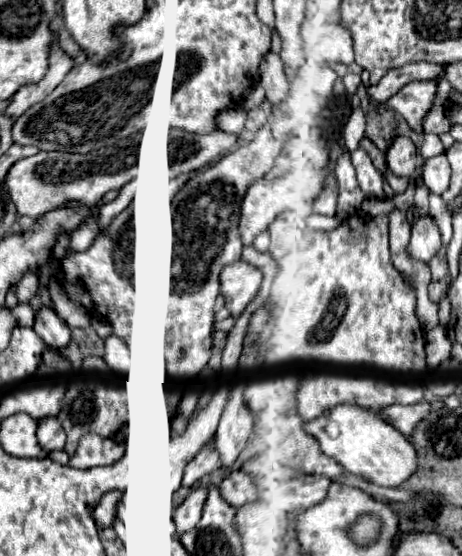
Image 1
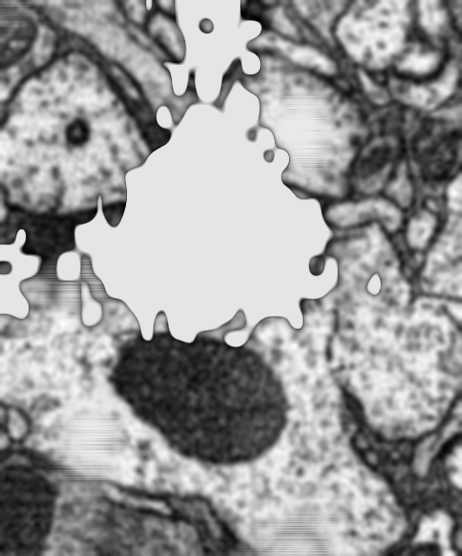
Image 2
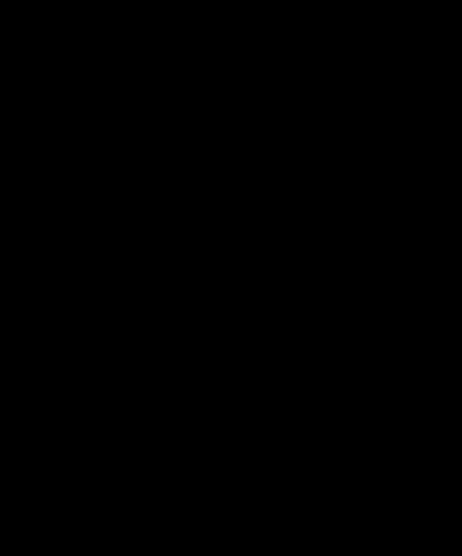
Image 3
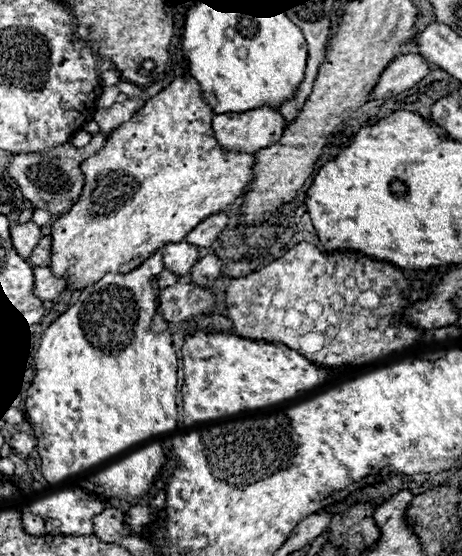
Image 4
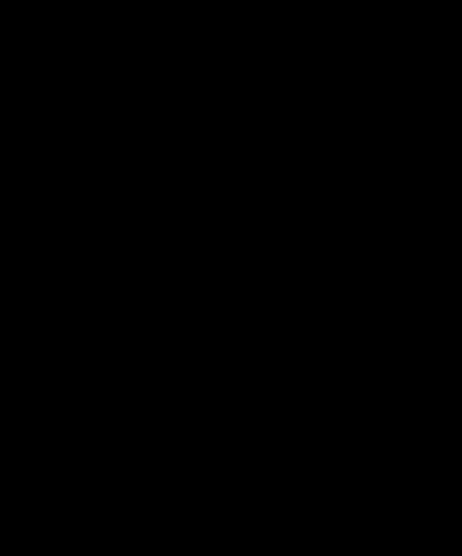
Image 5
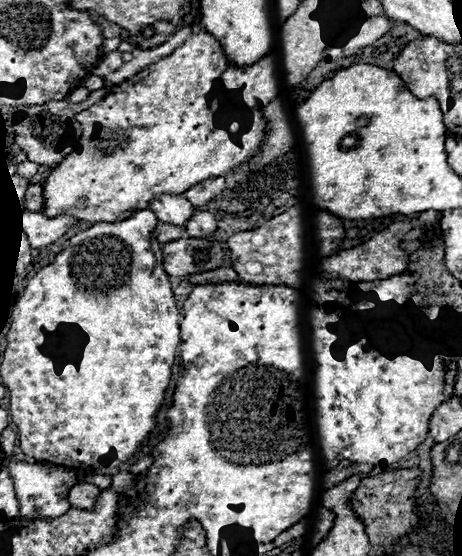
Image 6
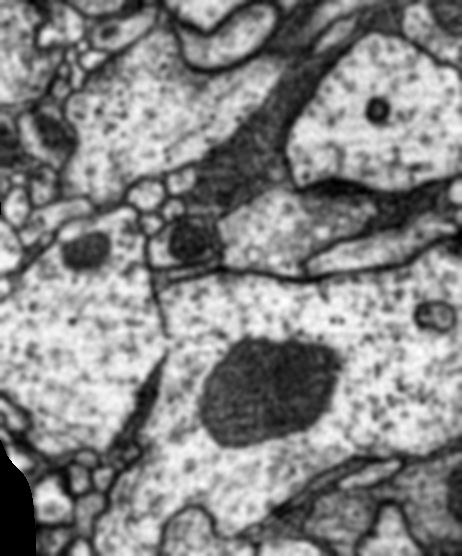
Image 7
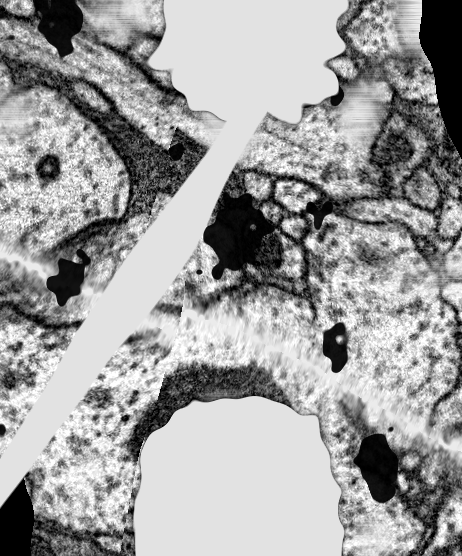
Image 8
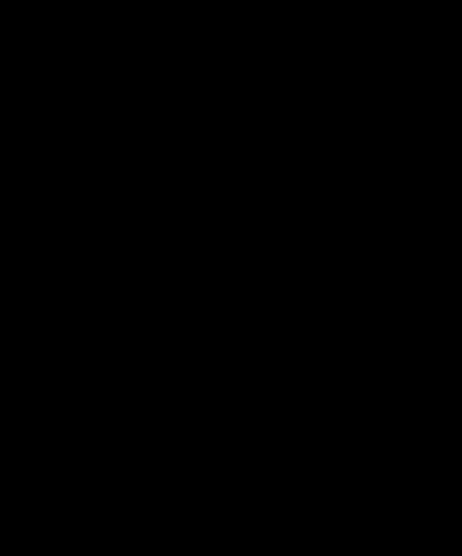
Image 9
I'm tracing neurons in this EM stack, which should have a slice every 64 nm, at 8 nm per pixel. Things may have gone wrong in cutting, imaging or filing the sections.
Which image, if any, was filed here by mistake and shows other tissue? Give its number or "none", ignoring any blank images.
1

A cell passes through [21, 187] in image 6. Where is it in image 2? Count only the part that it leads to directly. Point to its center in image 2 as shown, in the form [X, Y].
[419, 233]

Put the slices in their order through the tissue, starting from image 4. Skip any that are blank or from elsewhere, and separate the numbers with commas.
4, 6, 7, 8, 2

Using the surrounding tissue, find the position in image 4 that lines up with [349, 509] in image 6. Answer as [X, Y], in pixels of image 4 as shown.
[399, 527]

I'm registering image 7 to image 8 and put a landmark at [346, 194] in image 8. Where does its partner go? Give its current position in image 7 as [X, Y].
[106, 190]

